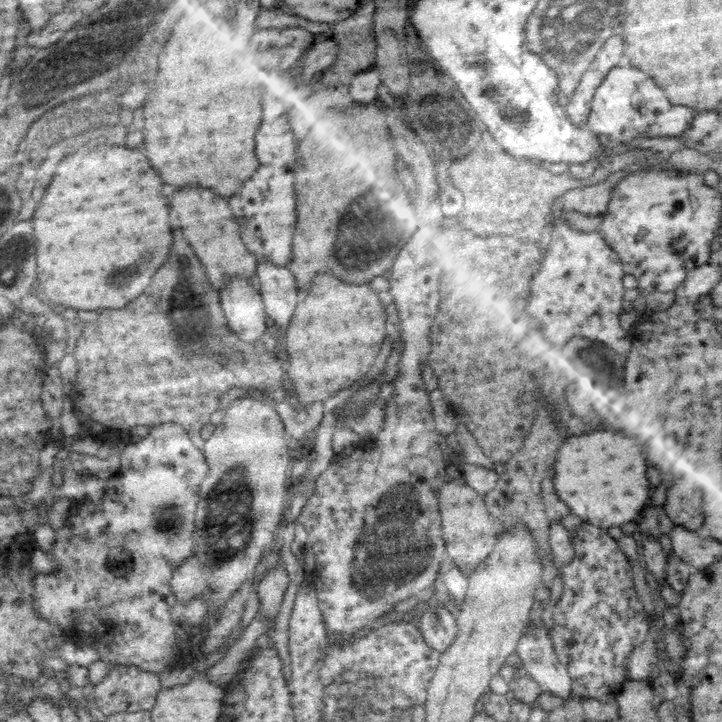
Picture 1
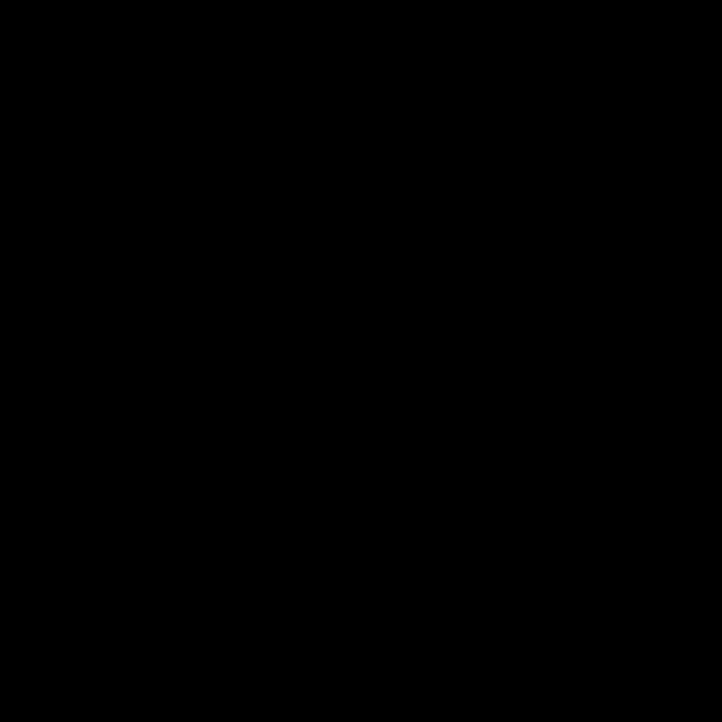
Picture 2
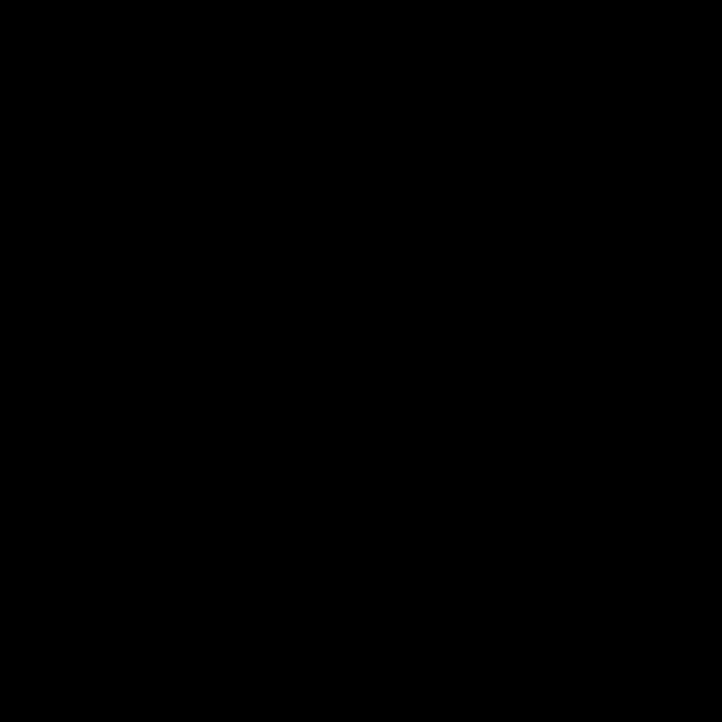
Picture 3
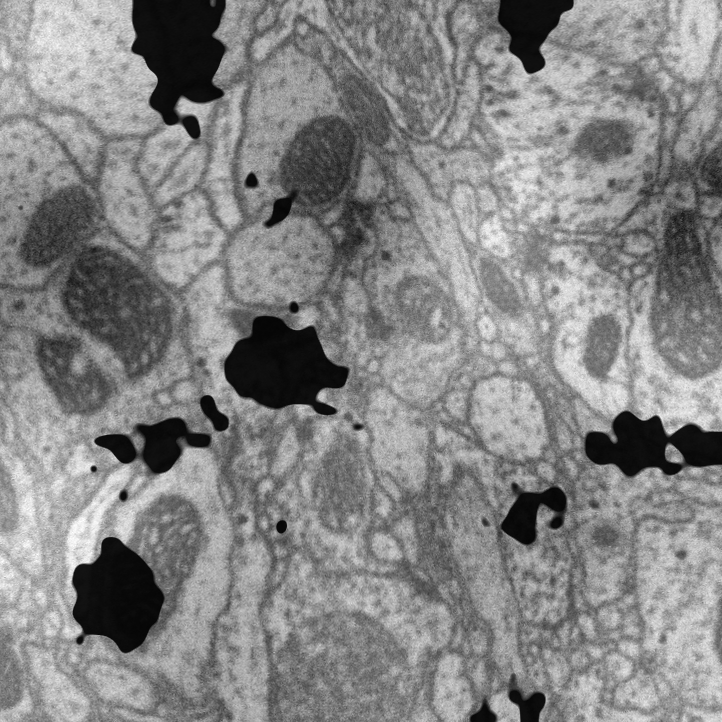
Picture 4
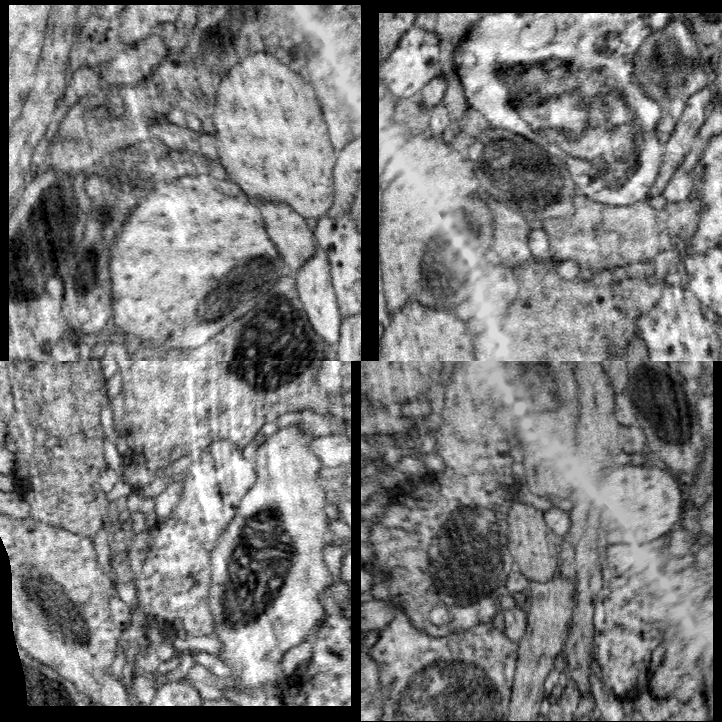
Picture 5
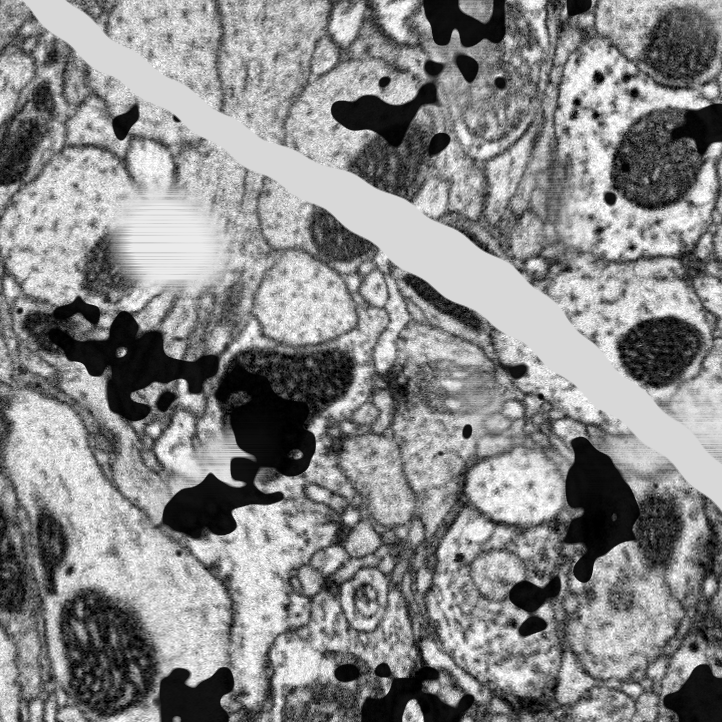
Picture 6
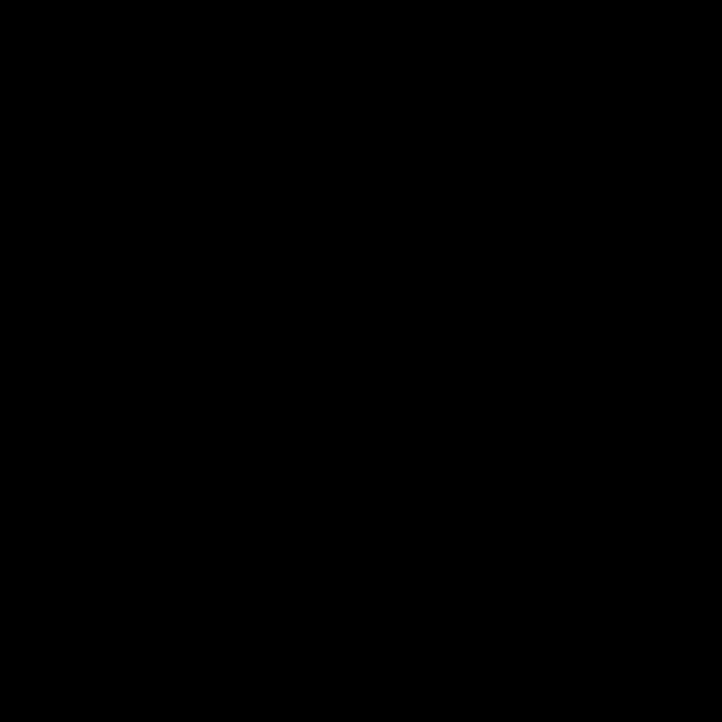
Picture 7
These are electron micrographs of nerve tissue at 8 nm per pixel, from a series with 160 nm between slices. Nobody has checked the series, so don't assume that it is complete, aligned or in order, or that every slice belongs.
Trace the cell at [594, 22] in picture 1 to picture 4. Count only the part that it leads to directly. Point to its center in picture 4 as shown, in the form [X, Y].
[464, 26]

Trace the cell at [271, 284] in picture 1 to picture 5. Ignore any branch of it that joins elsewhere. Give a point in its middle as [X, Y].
[338, 369]

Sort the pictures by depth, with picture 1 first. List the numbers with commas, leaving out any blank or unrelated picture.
1, 5, 4, 6

